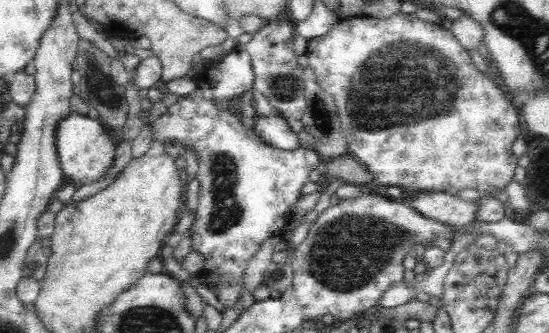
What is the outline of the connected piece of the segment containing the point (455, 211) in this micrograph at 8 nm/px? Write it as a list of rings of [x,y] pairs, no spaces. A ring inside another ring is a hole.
[[[447,192],[424,193],[413,204],[421,215],[451,227],[463,227],[476,219],[477,203],[467,203]]]

